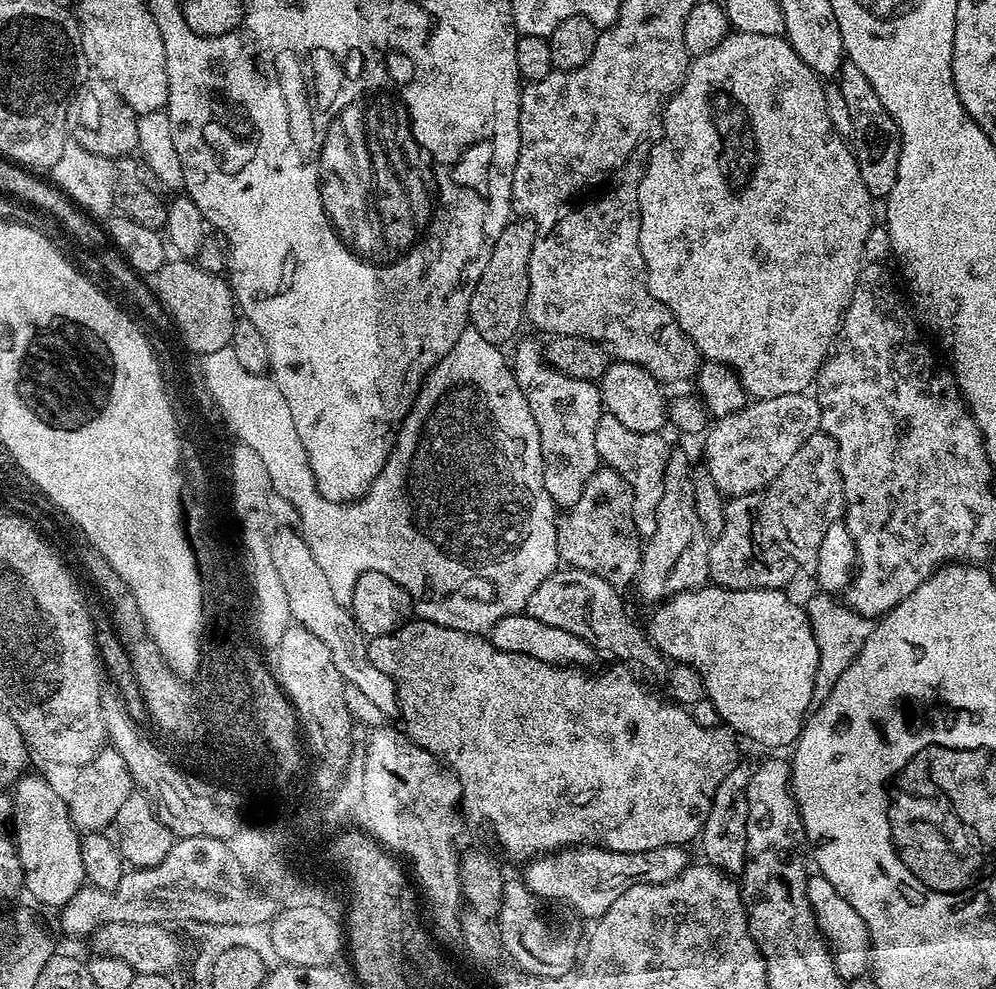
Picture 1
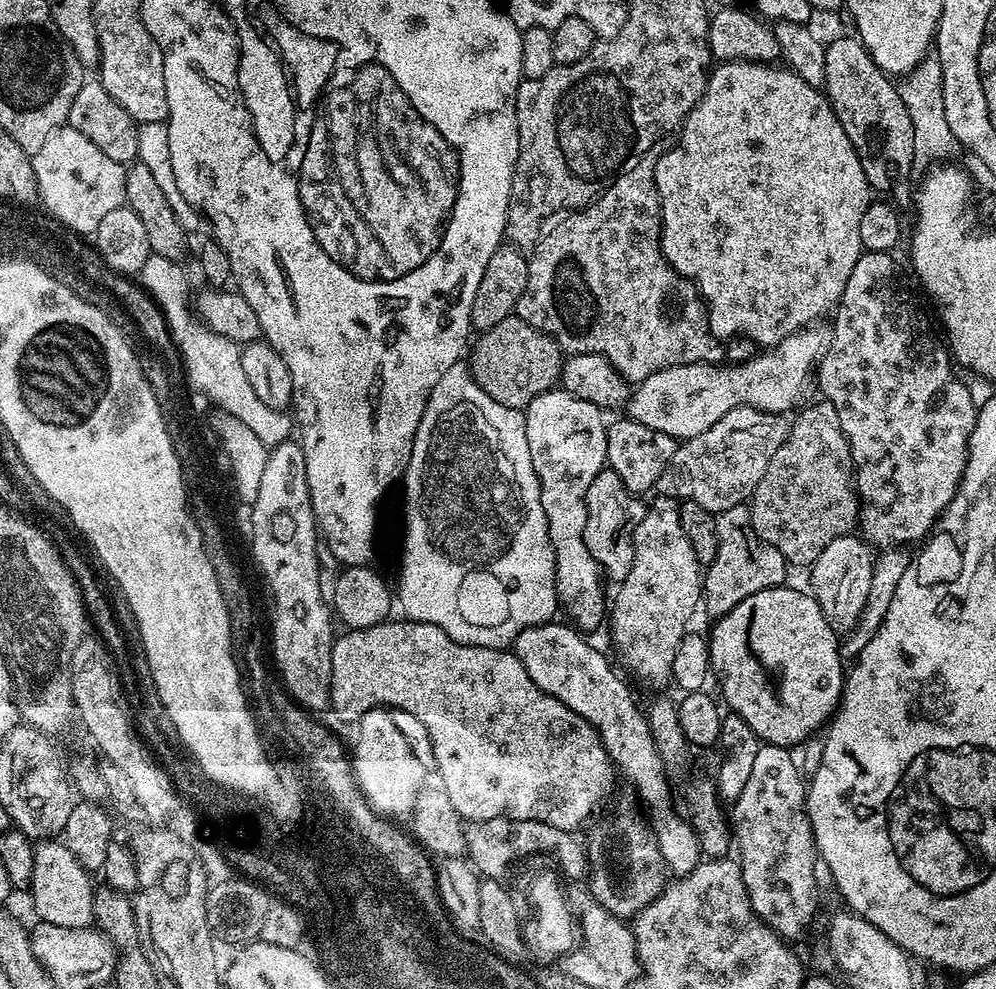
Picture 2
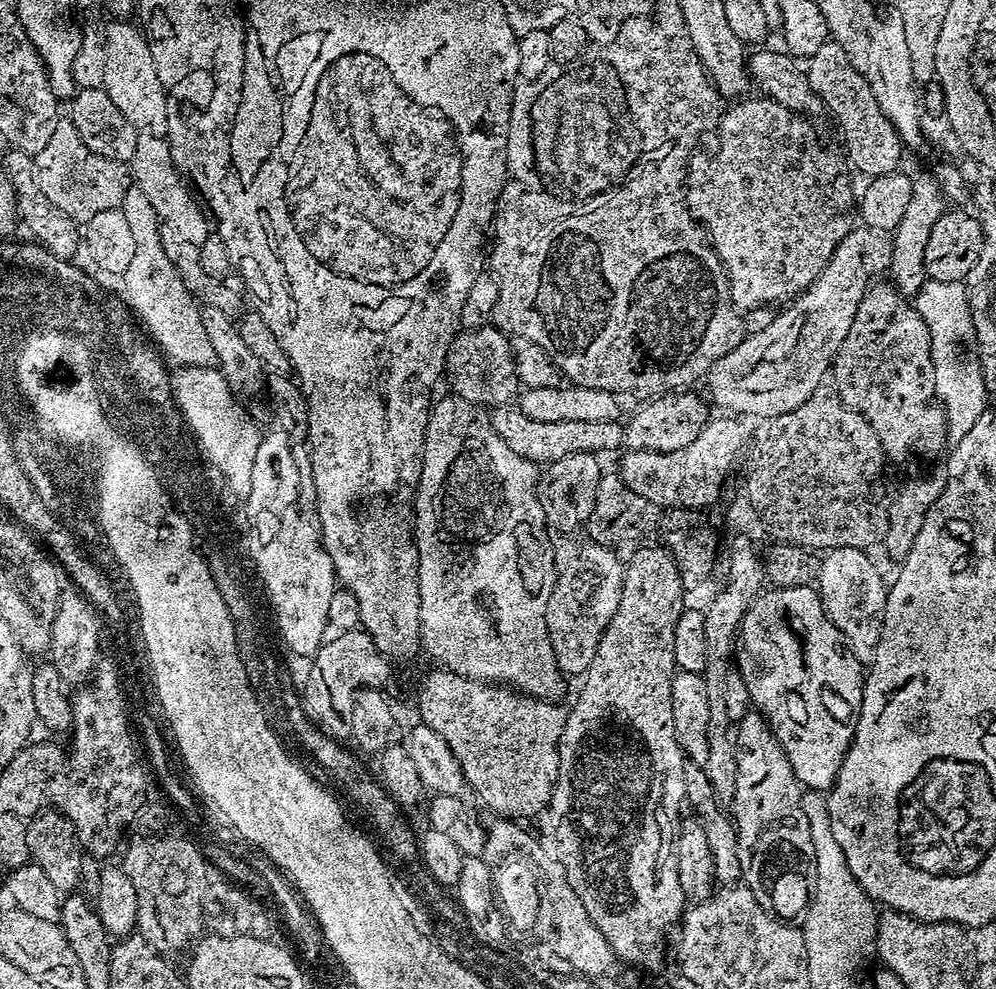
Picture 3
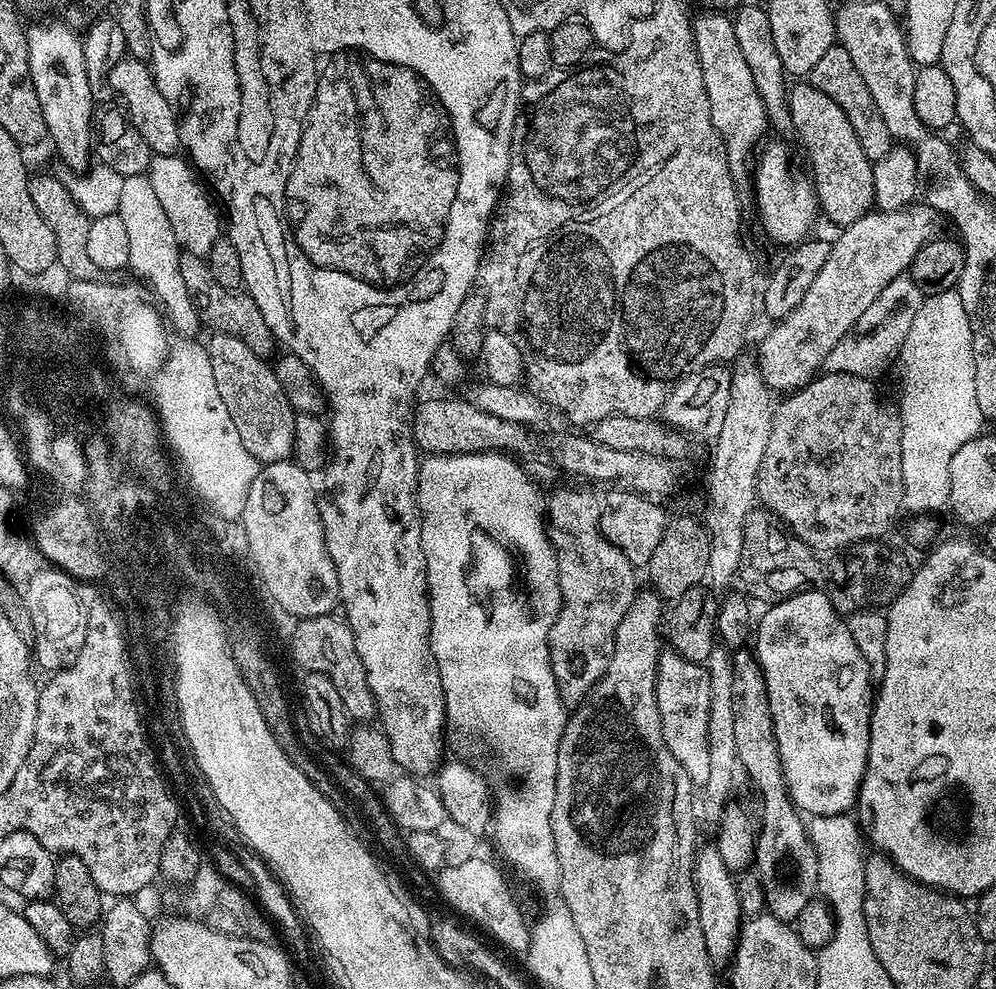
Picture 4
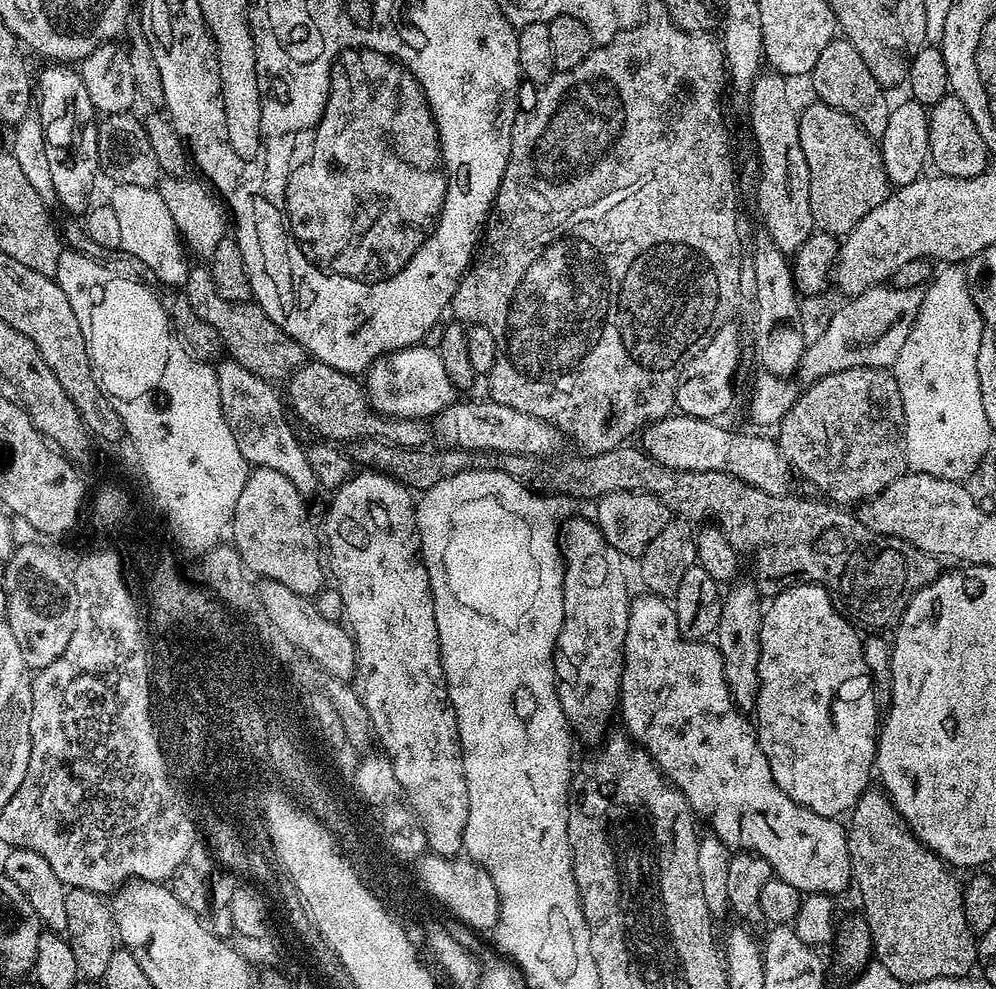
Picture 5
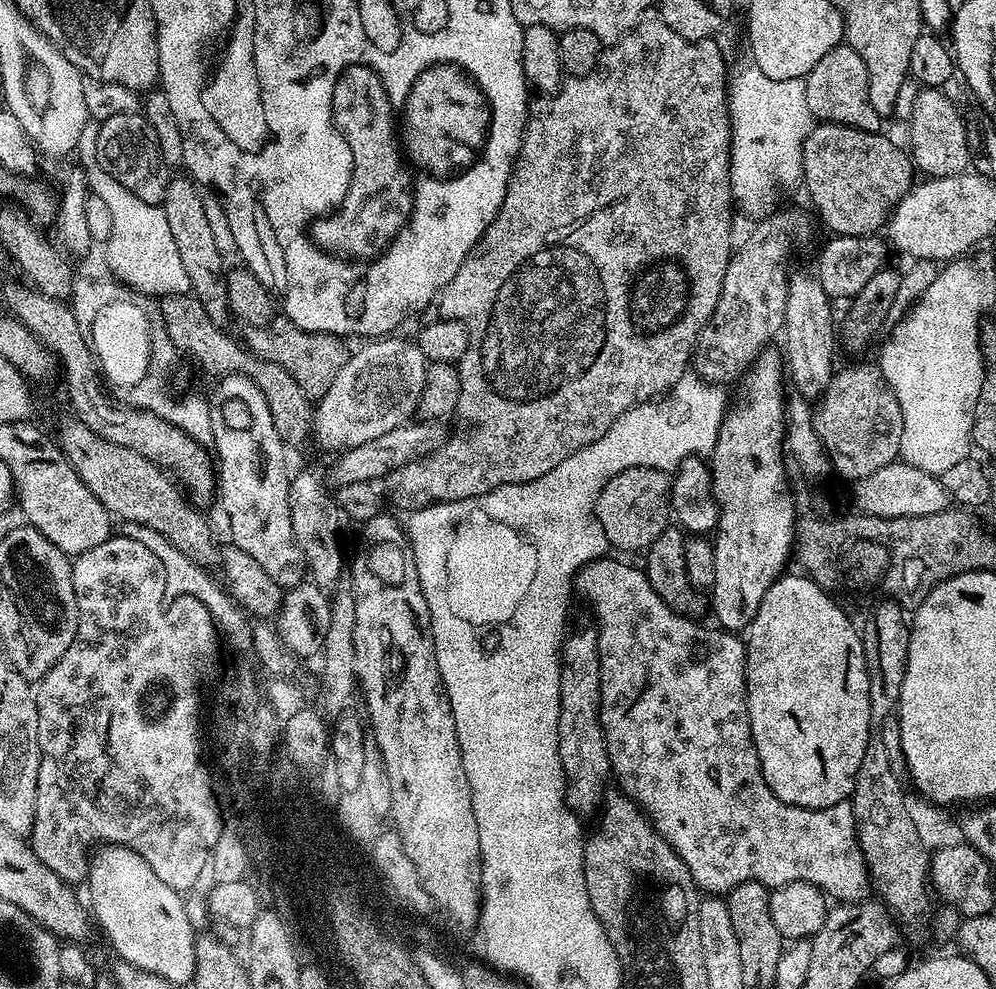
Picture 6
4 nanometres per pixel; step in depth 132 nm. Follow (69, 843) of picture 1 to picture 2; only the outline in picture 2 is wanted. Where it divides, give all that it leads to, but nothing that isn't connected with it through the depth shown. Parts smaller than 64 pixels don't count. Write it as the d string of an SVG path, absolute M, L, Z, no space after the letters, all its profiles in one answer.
M48 838L35 845L34 874L30 885L32 908L46 924L67 928L86 928L94 921L94 883L90 872L84 868L67 848L56 838Z

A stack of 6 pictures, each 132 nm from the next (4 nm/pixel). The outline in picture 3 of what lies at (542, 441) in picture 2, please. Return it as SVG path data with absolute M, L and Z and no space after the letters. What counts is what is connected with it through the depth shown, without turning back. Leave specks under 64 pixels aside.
M590 452L570 454L566 458L558 458L558 462L547 465L538 476L544 529L548 532L548 541L552 547L552 557L556 567L556 581L552 587L546 614L546 630L550 638L550 646L554 650L556 665L568 678L583 677L588 671L590 662L594 662L598 642L602 642L602 634L606 626L610 626L610 618L614 618L614 610L618 610L618 598L622 598L625 565L613 552L598 546L588 533L590 510L594 510L596 487L602 475L602 469L596 460L599 459Z

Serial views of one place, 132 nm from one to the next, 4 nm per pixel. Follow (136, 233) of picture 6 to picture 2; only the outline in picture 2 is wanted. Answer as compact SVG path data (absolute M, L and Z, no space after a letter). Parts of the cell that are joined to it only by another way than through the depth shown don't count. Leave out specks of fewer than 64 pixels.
M151 255L148 257L146 266L142 266L142 270L138 273L138 280L142 287L156 299L156 305L162 310L162 314L170 326L172 340L176 343L180 358L183 361L183 375L188 375L186 376L187 383L194 383L201 389L206 396L212 399L212 403L217 409L221 408L220 412L223 415L238 418L243 425L251 429L255 437L262 440L269 450L275 448L283 440L289 439L294 432L293 417L287 411L266 406L266 402L262 402L258 398L258 394L254 394L254 386L250 386L250 382L246 379L246 374L242 370L241 345L236 344L230 338L222 338L222 334L214 334L214 330L207 328L198 319L193 305L190 303L190 296L188 300L190 282L183 274L181 265L170 258Z

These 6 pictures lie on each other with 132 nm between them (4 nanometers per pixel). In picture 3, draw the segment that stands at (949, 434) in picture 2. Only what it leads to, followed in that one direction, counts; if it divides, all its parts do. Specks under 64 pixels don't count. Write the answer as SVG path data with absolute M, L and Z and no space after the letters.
M876 282L858 304L850 334L842 342L830 369L842 402L862 412L874 426L878 442L893 465L911 456L934 456L949 443L944 409L936 401L930 330L910 303L891 282Z

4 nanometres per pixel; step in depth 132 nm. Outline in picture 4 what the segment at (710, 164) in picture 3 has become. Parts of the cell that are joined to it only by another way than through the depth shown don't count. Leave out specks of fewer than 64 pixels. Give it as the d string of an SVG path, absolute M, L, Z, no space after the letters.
M782 141L765 143L759 149L754 164L754 188L756 184L756 212L764 232L776 244L795 246L809 239L818 216L818 203L813 181L807 175L792 169L792 156Z

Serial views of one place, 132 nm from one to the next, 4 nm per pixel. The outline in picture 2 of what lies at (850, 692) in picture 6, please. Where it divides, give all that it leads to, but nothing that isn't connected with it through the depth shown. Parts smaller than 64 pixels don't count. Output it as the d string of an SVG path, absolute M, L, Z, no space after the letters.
M788 587L767 588L758 590L758 594L750 594L750 598L738 602L734 610L715 621L712 636L707 637L711 675L715 683L716 680L720 683L719 695L722 700L724 695L723 703L728 703L727 707L739 714L763 743L787 749L804 743L831 721L840 707L846 679L846 664L840 654L838 633L831 628L811 594Z

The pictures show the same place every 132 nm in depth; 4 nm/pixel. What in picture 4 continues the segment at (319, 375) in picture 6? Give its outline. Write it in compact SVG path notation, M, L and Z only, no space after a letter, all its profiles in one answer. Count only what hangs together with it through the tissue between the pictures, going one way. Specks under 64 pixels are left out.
M181 251L180 269L182 283L186 285L186 294L190 294L190 302L205 329L210 328L213 333L224 333L241 339L254 354L263 358L271 357L277 351L275 350L278 348L277 341L266 326L254 298L249 296L247 291L228 291L226 287L220 286L211 276L207 259L198 254Z

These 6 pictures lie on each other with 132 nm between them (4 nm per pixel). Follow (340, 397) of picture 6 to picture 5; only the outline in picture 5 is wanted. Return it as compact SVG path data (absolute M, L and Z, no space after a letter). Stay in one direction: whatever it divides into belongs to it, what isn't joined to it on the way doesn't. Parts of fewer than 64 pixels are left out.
M423 343L413 344L411 348L400 348L396 352L387 352L379 356L370 365L362 384L366 389L368 403L381 416L414 418L428 420L435 418L442 410L457 403L458 390L442 366L442 358L435 347L424 348Z

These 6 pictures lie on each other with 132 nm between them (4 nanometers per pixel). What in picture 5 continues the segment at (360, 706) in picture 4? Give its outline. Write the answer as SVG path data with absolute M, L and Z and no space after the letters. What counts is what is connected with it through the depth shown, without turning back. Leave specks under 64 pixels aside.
M264 580L258 588L259 603L267 606L272 619L283 628L287 636L292 637L296 644L304 648L303 652L312 653L314 661L326 675L332 676L333 681L348 680L357 675L356 642L352 639L349 629L343 623L324 618L315 603L309 597L300 596L273 580Z

